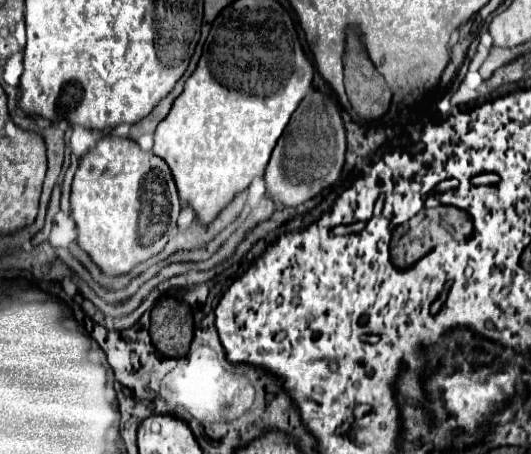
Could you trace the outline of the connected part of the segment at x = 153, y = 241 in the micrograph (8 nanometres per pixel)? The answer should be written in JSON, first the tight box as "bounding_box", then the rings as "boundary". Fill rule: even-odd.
{"bounding_box":[71,136,181,276],"boundary":[[[105,136],[79,162],[71,190],[71,216],[77,226],[77,244],[105,276],[129,274],[137,264],[157,256],[165,248],[169,236],[175,234],[179,210],[181,204],[169,166],[153,152],[143,152],[129,138]]]}

